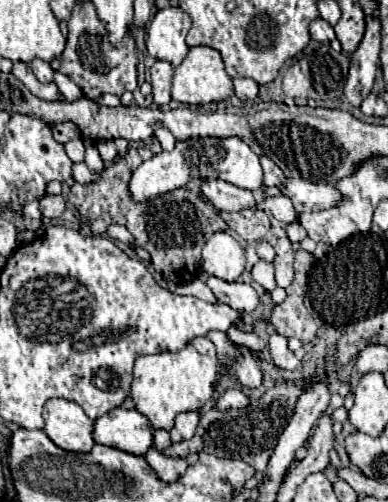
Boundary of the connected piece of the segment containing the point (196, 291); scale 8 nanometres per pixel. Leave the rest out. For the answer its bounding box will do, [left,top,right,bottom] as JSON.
[176,279,218,303]

